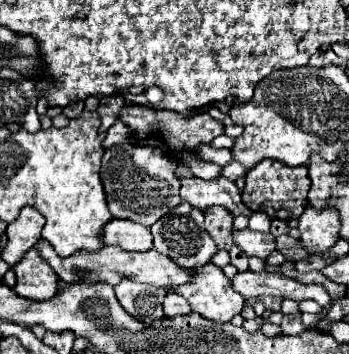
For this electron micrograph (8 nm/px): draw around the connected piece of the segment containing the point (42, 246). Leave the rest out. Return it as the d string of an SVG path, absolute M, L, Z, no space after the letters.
M39 239L39 243L35 243L37 253L55 269L55 273L59 275L59 279L63 279L65 283L95 283L95 281L105 281L109 285L117 285L123 277L133 279L137 283L149 283L155 287L165 287L167 291L171 291L177 285L183 285L185 281L189 281L189 271L175 265L167 255L157 253L155 249L149 249L145 253L129 253L123 251L119 247L101 247L97 251L75 251L71 257L59 257L49 241Z

